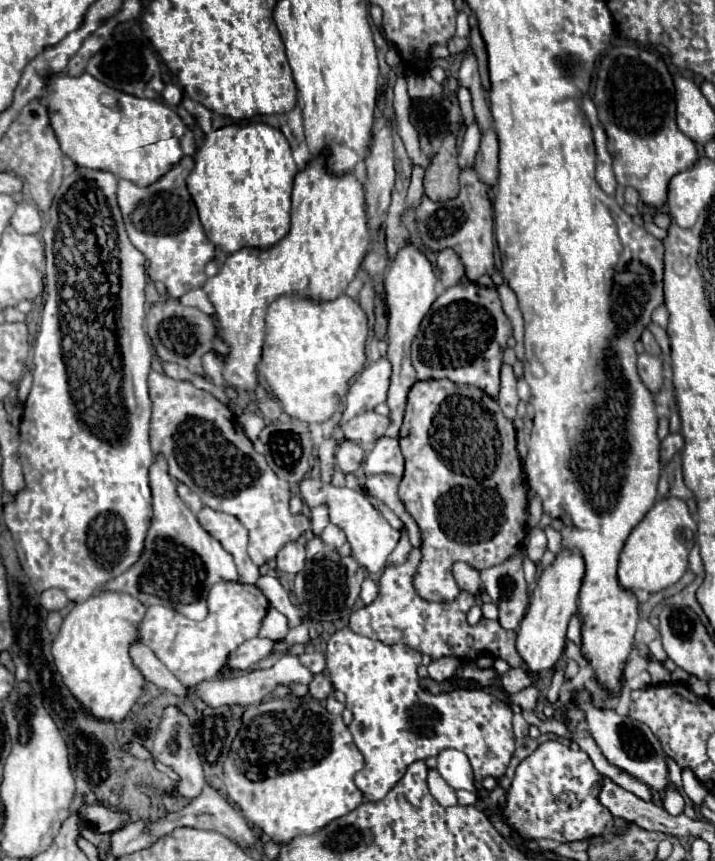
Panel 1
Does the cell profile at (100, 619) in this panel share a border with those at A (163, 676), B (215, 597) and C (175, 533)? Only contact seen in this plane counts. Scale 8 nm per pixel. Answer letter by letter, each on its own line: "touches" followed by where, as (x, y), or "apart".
A: touches (133, 664)
B: touches (140, 621)
C: touches (126, 594)

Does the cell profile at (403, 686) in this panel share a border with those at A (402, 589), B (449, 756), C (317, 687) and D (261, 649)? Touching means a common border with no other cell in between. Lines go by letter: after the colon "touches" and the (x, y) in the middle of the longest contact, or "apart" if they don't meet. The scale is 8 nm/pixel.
A: touches (383, 642)
B: touches (466, 756)
C: touches (330, 681)
D: apart

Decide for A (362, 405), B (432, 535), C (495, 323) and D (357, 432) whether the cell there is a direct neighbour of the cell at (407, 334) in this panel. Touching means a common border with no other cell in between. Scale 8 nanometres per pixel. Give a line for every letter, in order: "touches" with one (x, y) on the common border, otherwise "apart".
A: touches (387, 393)
B: touches (405, 408)
C: touches (416, 335)
D: touches (387, 426)

